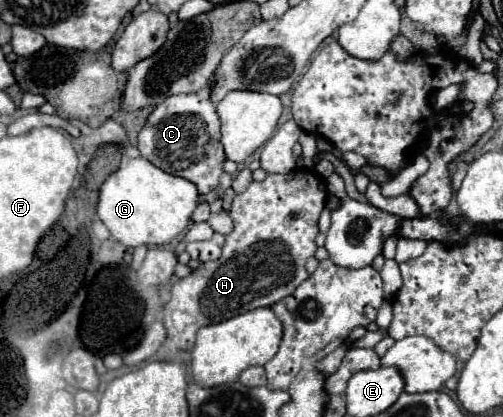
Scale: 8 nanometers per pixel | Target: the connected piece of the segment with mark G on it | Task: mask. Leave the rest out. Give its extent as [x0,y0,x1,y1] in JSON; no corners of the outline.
[97,156,199,246]

